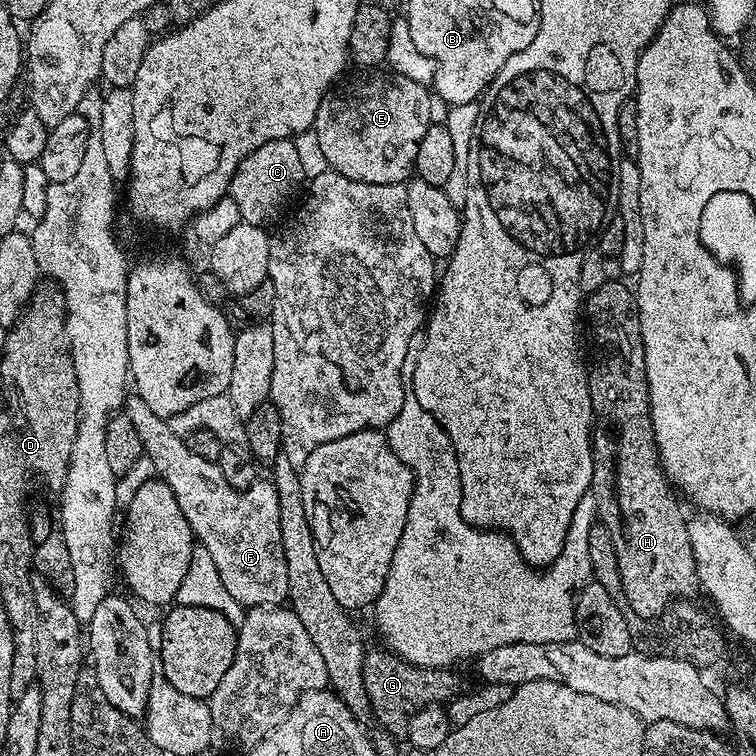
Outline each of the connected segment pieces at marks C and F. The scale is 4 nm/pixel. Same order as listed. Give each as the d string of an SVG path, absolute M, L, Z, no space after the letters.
M274 139L264 143L242 160L234 178L231 179L229 195L237 203L243 223L264 228L285 212L305 180L301 159L293 139Z
M129 395L122 408L134 422L144 455L153 462L157 477L174 490L174 498L178 498L178 506L182 506L182 514L186 514L199 547L210 550L210 558L214 558L214 566L222 574L222 586L226 586L234 602L246 610L283 605L288 599L286 554L282 554L278 490L271 479L258 478L243 490L230 486L222 478L219 463L206 462L206 458L194 454L187 439L174 434L167 419L154 414L140 396Z

